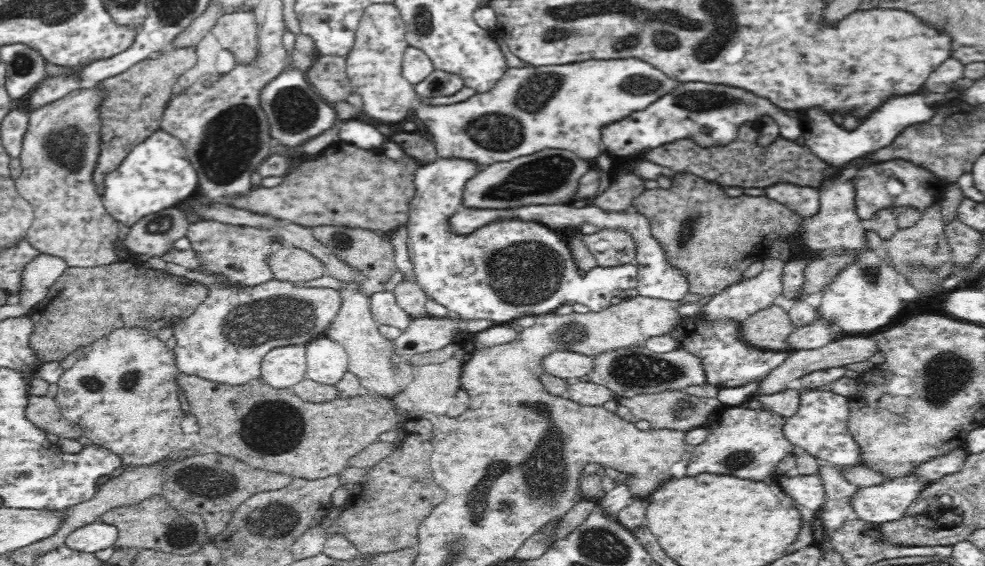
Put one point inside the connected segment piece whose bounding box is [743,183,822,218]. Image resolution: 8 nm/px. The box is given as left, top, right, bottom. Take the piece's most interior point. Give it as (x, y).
(804, 201)

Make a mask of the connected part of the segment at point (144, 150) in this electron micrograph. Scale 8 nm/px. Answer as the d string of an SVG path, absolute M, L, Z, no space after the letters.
M159 128L154 134L137 143L116 170L104 178L102 205L117 223L132 227L146 215L175 207L174 204L190 197L199 186L196 169L188 160L184 145L175 136Z

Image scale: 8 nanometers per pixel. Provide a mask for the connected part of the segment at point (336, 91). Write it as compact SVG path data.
M320 54L308 72L305 72L305 76L315 91L330 105L345 101L352 92L346 74L345 57Z

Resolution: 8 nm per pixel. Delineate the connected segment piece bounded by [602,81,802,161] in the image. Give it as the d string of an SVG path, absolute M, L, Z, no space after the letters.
M701 82L680 83L671 93L660 97L644 110L626 115L624 120L602 128L602 142L610 154L622 156L622 161L641 159L641 152L674 142L689 136L704 147L730 142L736 135L740 122L770 116L780 129L780 135L790 142L802 134L798 118L790 117L784 109L769 104L769 100L758 97L744 89L728 85L712 85Z

